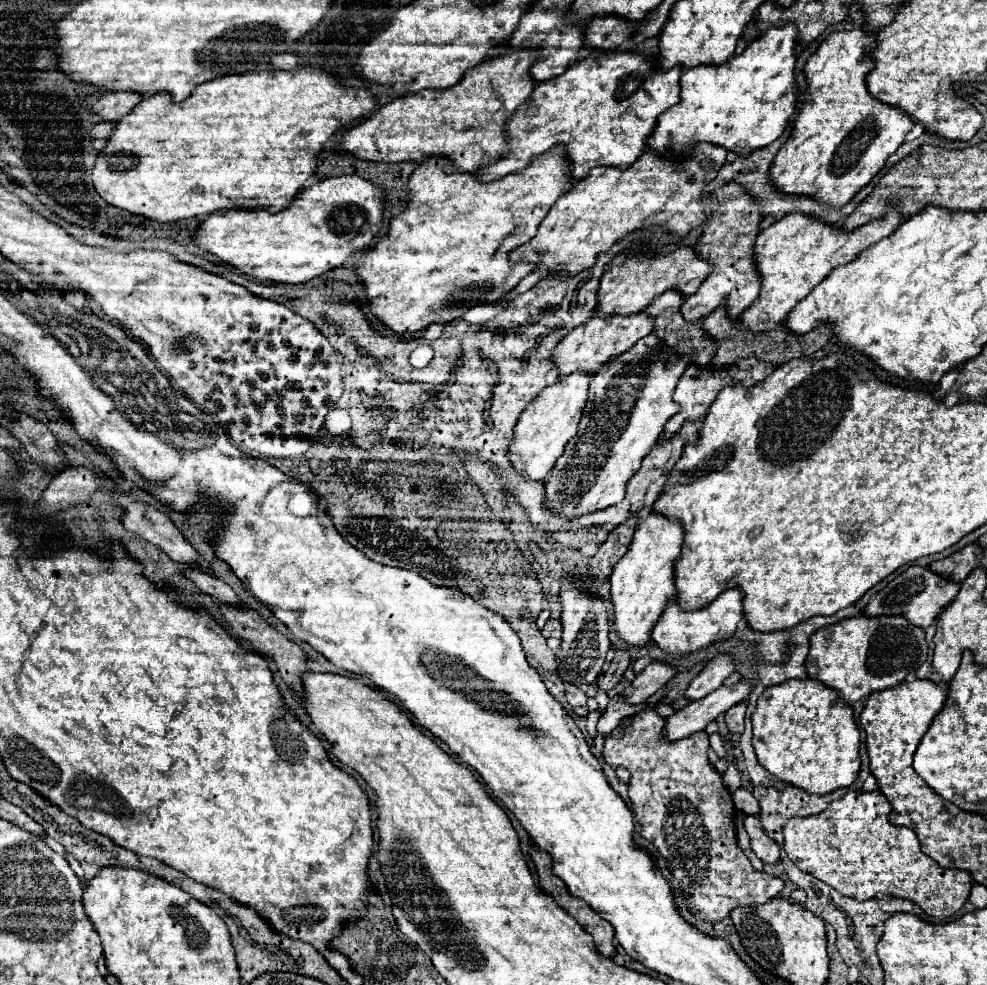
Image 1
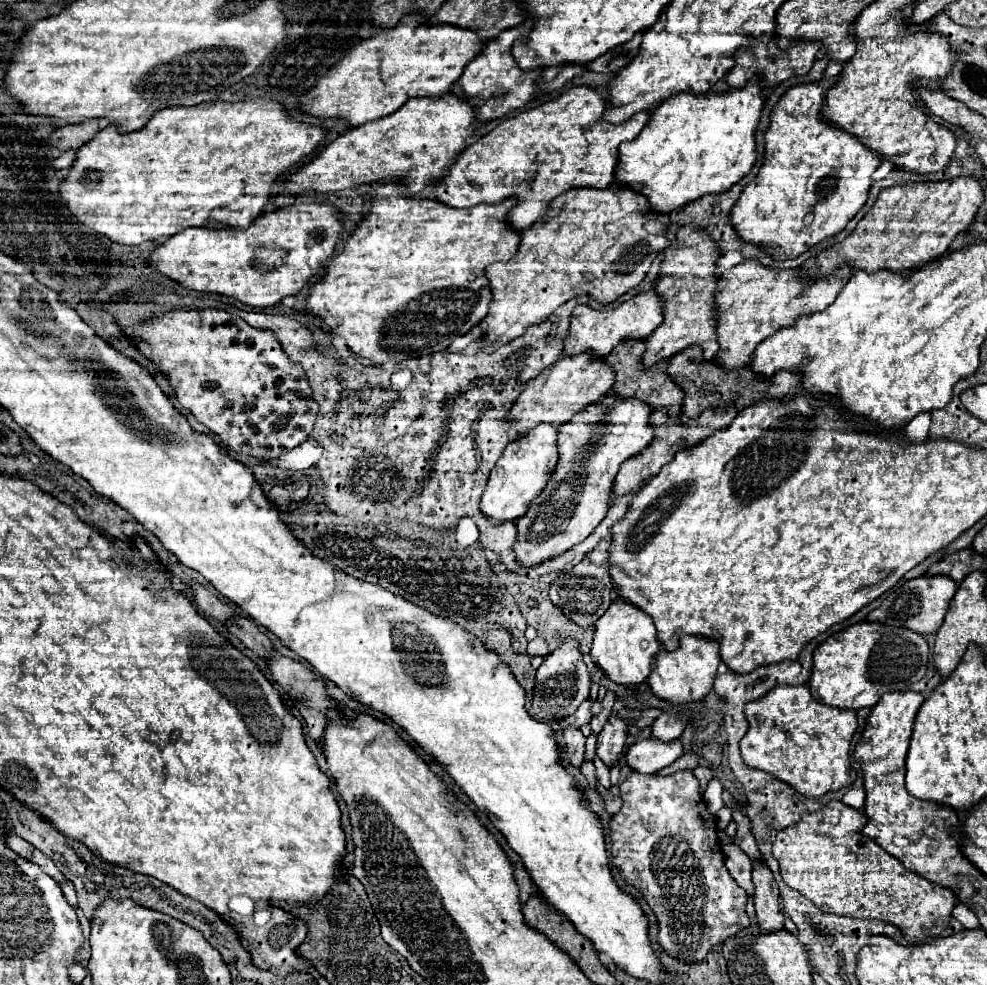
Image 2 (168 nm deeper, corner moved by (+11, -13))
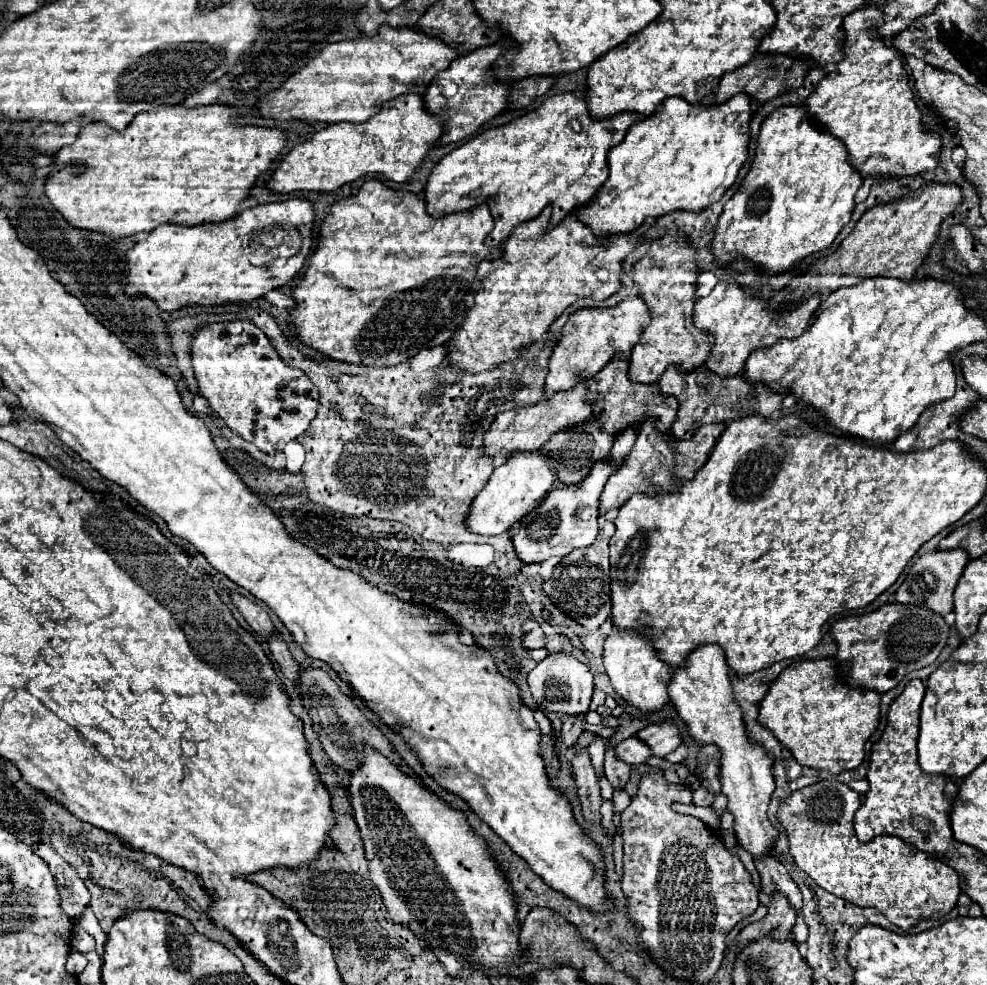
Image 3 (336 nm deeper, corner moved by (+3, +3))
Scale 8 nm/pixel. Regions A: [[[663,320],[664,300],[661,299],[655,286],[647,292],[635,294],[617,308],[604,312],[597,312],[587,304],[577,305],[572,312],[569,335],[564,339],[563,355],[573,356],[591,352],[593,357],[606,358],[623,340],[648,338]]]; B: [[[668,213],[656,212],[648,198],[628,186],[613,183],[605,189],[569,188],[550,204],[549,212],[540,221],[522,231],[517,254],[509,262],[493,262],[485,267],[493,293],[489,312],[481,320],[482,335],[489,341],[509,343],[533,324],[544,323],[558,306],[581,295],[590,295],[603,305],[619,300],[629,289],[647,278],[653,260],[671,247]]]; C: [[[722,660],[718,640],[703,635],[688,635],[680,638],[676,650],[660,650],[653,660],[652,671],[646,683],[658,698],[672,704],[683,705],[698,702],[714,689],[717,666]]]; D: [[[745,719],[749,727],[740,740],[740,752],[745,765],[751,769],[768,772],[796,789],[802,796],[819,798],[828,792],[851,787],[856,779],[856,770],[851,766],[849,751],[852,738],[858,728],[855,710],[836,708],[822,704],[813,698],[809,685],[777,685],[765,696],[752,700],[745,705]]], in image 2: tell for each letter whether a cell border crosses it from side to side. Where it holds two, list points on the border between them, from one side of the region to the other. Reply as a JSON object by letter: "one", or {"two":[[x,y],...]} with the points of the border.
{"A":"one","B":"one","C":"one","D":"one"}

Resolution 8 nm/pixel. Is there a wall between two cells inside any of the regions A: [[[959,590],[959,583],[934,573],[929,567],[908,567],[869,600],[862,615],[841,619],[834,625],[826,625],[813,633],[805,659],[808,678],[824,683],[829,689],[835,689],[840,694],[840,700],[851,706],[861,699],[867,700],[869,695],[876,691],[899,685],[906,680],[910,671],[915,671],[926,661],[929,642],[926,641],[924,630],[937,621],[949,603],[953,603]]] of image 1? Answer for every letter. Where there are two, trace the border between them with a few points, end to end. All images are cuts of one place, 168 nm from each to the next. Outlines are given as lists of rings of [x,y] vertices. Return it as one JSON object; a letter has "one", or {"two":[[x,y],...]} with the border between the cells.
{"A":{"two":[[863,614],[870,616],[902,615],[910,622],[924,629]]}}

